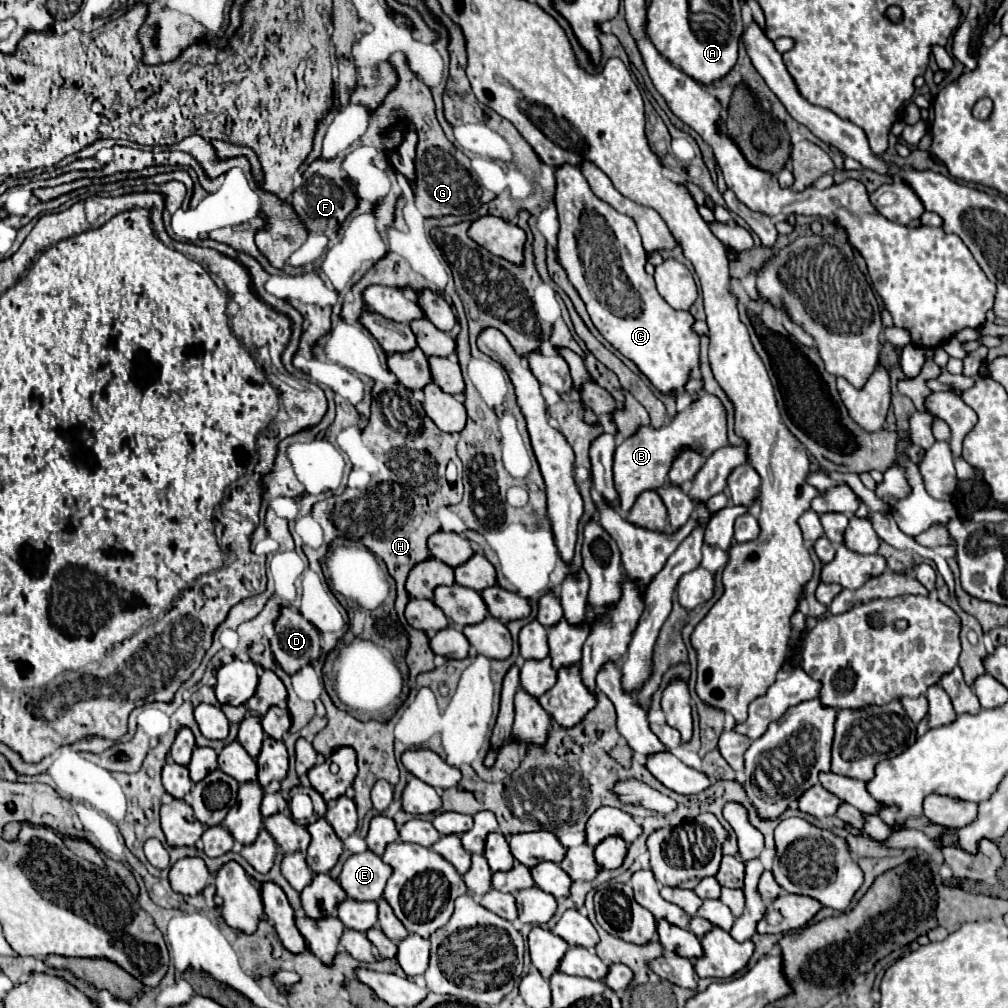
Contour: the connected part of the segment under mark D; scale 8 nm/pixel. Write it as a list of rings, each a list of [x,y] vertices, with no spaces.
[[[282,608],[274,630],[272,652],[286,674],[292,676],[320,658],[320,632],[294,608]]]

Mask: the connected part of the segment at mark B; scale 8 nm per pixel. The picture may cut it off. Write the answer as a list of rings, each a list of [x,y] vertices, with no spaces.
[[[699,391],[696,395],[679,393],[676,396],[676,418],[658,430],[650,426],[642,426],[634,436],[626,438],[620,446],[616,446],[614,454],[614,486],[620,494],[620,512],[626,516],[636,502],[636,496],[646,490],[658,490],[666,486],[668,472],[676,460],[676,456],[684,448],[692,448],[700,452],[702,458],[712,456],[718,448],[728,444],[726,438],[726,412],[720,400],[706,391]]]

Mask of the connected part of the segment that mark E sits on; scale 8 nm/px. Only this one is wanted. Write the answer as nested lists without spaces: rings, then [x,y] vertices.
[[[366,850],[346,860],[338,882],[352,900],[378,902],[390,876],[392,868],[384,864],[380,856]]]

